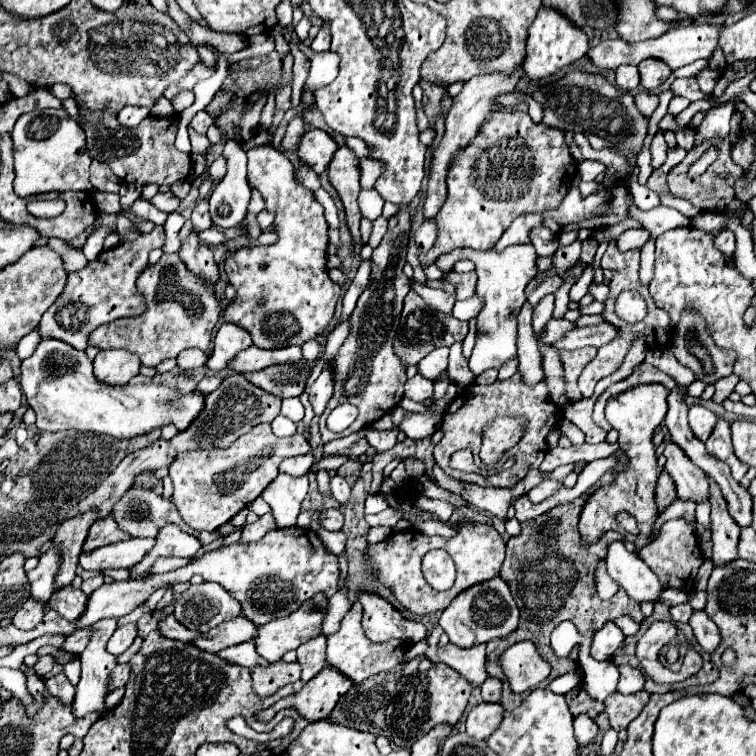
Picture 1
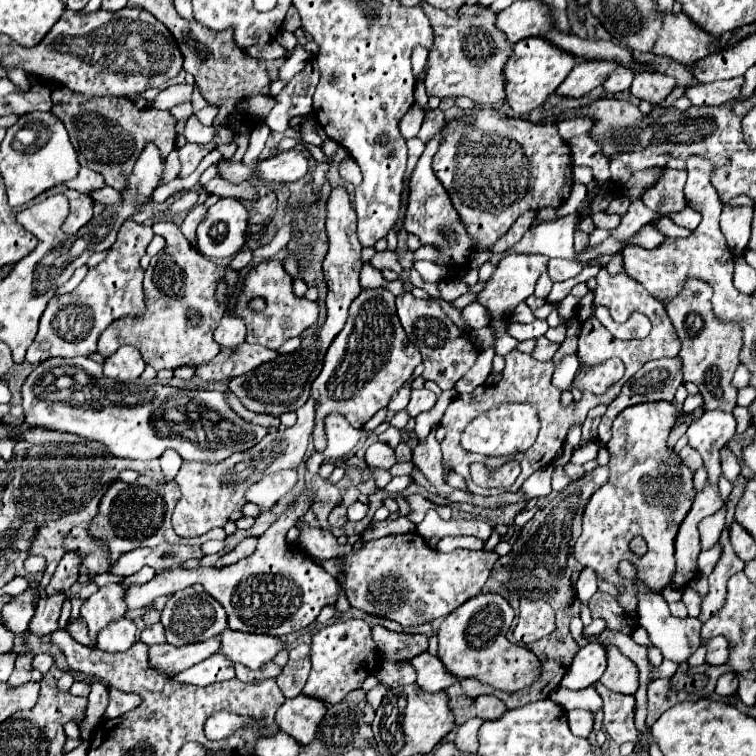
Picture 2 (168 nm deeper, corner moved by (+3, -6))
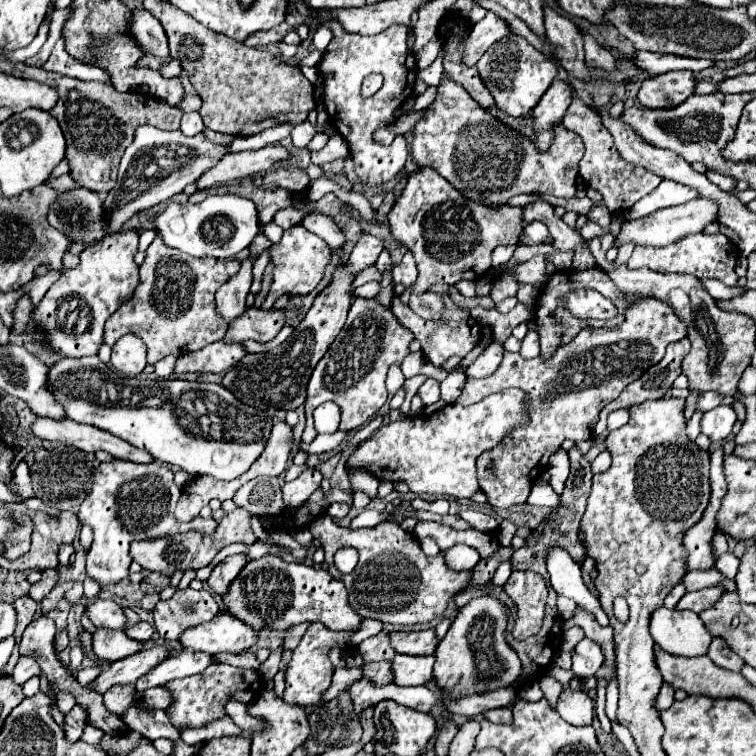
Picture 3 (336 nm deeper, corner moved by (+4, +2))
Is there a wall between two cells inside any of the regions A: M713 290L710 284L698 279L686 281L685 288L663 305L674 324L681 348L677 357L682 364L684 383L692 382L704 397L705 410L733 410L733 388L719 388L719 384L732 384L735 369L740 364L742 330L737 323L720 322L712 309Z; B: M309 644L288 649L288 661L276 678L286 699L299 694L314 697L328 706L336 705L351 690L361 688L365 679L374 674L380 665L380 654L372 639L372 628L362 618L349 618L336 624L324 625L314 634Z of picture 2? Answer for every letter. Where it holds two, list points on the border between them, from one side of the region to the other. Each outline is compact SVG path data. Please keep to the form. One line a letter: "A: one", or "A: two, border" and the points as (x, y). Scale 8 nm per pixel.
A: one
B: two, border (310, 646), (309, 660), (311, 668), (302, 687), (302, 692)

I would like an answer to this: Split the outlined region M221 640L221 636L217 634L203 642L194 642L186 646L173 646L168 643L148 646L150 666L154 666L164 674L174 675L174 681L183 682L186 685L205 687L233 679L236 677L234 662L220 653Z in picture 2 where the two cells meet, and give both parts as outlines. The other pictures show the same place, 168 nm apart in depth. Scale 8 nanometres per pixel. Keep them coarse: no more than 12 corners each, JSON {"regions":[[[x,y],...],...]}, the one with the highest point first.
{"regions":[[[221,636],[148,646],[150,666],[177,675],[220,653]],[[218,653],[174,675],[205,687],[236,677],[234,662]]]}

